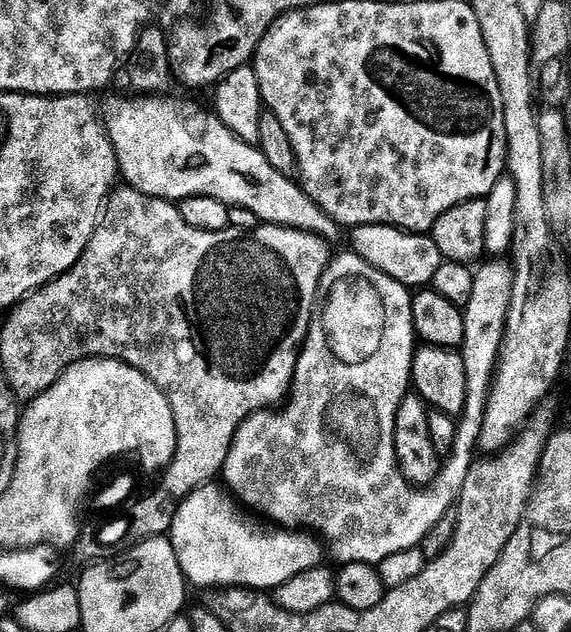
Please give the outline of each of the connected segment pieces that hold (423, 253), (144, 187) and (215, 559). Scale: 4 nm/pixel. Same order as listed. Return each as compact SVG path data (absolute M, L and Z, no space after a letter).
M362 224L353 227L351 232L351 251L409 290L420 290L431 285L438 268L445 262L438 246L428 234L405 232L403 228L391 228L388 224Z
M132 98L136 100L128 100L125 104L120 104L112 112L112 117L107 117L106 127L108 130L108 136L112 139L112 145L116 148L116 157L120 162L120 173L125 180L127 187L137 188L142 194L147 196L153 196L159 200L170 200L173 202L179 202L190 198L191 196L209 196L215 200L221 200L222 203L229 206L239 206L242 208L248 208L254 213L257 218L260 219L265 225L278 224L281 228L297 228L300 232L309 232L315 236L322 237L323 240L329 242L335 242L339 238L340 232L342 232L341 225L337 224L334 218L330 218L324 213L313 200L307 196L303 187L299 183L295 184L295 179L292 176L284 176L278 170L274 170L270 166L270 162L260 151L256 144L247 144L245 140L241 140L239 136L232 133L227 126L220 121L219 116L208 112L204 108L199 108L196 104L184 104L180 105L176 100L168 100L172 98Z
M216 482L203 484L181 502L172 523L170 539L189 585L197 584L203 590L275 590L290 582L294 574L321 567L324 548L315 540L315 535L304 530L267 532L243 514L232 493Z

